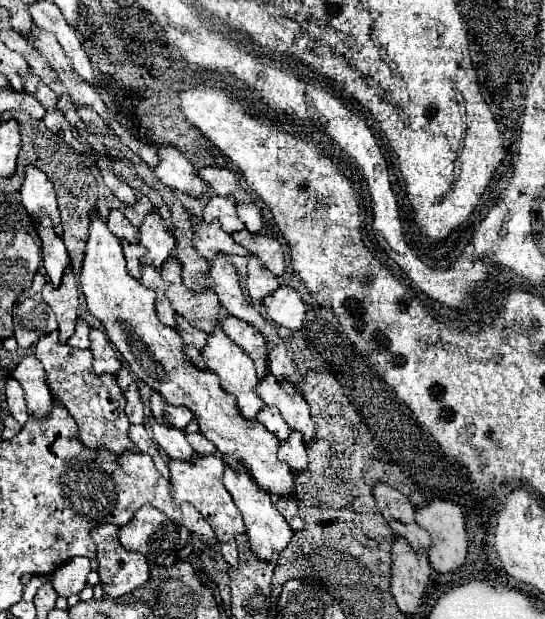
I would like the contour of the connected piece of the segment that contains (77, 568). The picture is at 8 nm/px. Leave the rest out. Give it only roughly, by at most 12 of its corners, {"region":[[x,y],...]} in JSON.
{"region":[[74,557],[54,571],[60,597],[78,595],[88,585],[88,557]]}

